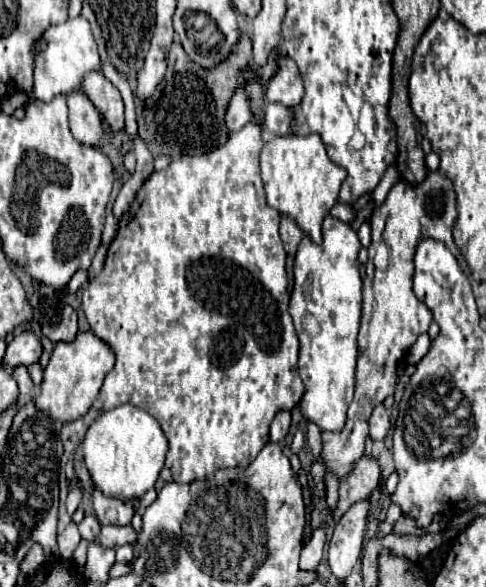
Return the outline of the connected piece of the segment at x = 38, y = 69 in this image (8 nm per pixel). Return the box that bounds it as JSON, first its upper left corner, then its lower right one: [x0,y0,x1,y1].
[33,17,99,101]

